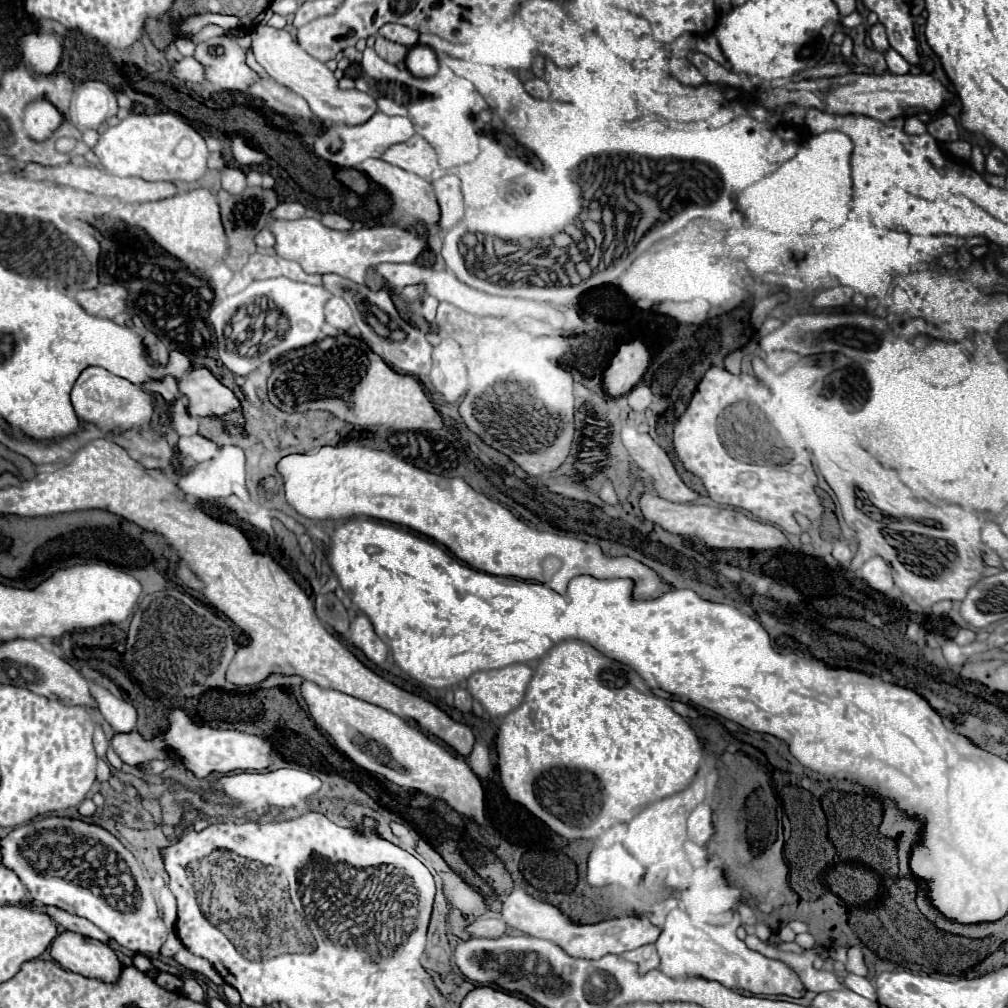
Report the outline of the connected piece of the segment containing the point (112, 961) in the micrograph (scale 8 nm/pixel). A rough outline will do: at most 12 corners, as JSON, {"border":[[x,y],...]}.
{"border":[[71,931],[57,935],[51,957],[87,979],[117,983],[111,947]]}

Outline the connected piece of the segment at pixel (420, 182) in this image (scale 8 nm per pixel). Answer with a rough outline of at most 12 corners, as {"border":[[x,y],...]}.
{"border":[[383,159],[359,169],[427,225],[441,209],[429,181]]}

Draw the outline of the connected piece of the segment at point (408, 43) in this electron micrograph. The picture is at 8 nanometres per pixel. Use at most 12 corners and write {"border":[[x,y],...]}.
{"border":[[395,23],[383,25],[381,33],[385,39],[415,47],[419,33],[405,25]]}

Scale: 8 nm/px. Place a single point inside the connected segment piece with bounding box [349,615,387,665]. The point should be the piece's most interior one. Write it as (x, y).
(363, 637)

